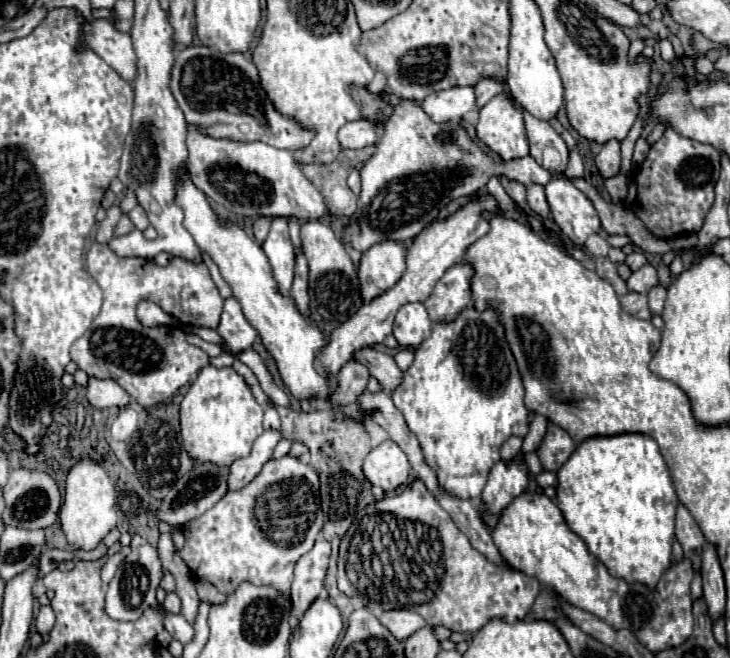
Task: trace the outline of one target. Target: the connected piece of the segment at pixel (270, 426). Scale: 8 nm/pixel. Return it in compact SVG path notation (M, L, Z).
M267 406L267 410L265 410L265 420L263 420L263 426L267 428L267 430L279 430L279 414L275 412L275 408L273 406Z

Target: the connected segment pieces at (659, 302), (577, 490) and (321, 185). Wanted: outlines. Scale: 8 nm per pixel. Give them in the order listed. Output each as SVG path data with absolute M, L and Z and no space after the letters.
M655 286L655 288L649 292L649 310L651 310L651 314L653 314L653 316L663 312L665 296L667 296L667 290L665 290L663 286Z
M641 432L585 438L571 458L557 470L557 506L569 528L583 536L589 552L595 554L609 572L631 582L643 582L649 588L655 588L661 574L671 564L677 504L679 500L659 446L651 436Z
M375 146L363 150L343 150L339 158L331 164L307 164L303 174L313 182L313 186L323 194L329 214L349 218L357 208L357 196L347 186L347 176L355 164L365 162L375 152Z

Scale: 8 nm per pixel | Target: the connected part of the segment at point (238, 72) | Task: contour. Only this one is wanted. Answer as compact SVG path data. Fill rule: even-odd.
M185 46L177 52L175 68L171 72L171 90L173 96L179 104L179 108L185 114L185 120L189 124L199 124L203 132L209 136L235 136L235 140L261 140L265 144L271 144L275 148L285 148L285 150L295 150L303 148L311 142L313 132L305 130L299 126L295 120L281 116L263 88L259 86L259 76L255 64L243 56L243 54L221 54L221 52L211 52L207 46Z

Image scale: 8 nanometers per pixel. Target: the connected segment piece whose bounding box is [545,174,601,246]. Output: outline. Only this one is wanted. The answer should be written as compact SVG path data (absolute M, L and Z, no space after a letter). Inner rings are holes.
M555 174L545 186L545 194L555 224L575 246L583 246L591 234L599 232L601 222L597 210L591 200L567 180L567 176Z

